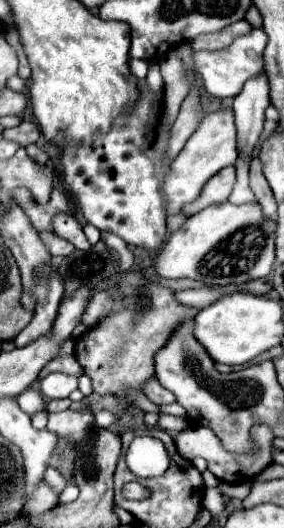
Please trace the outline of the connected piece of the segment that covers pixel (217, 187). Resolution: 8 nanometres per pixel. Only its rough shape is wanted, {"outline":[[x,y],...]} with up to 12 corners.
{"outline":[[235,167],[221,169],[185,215],[227,201],[235,187]]}

